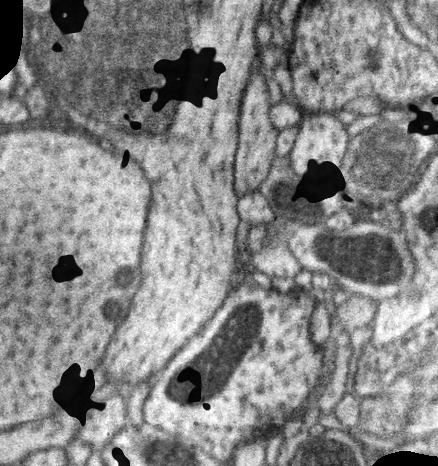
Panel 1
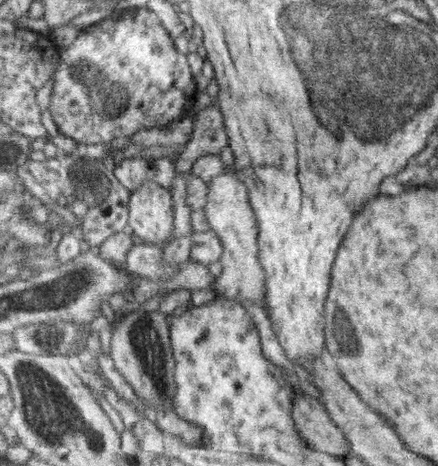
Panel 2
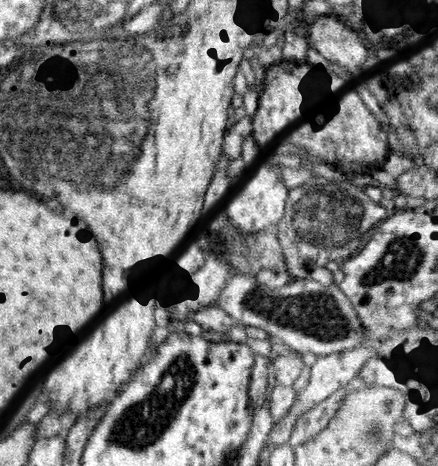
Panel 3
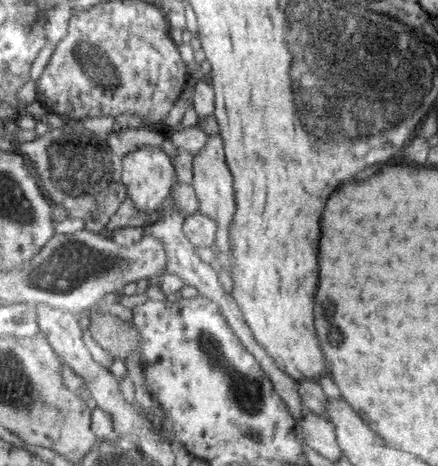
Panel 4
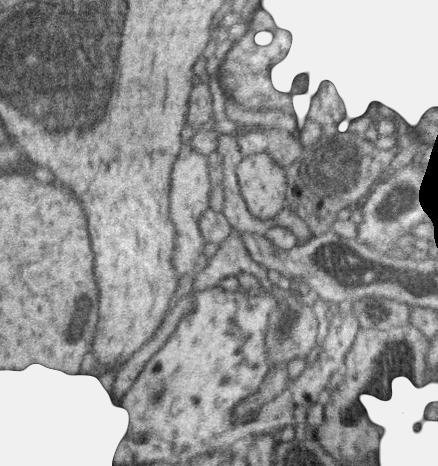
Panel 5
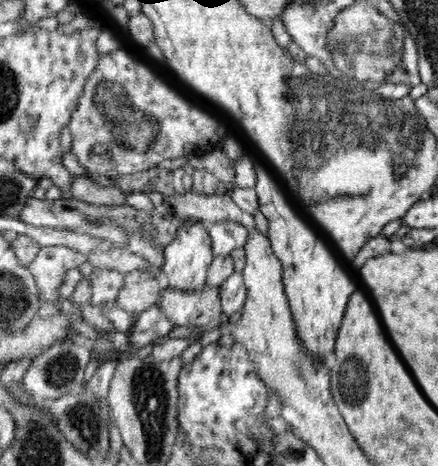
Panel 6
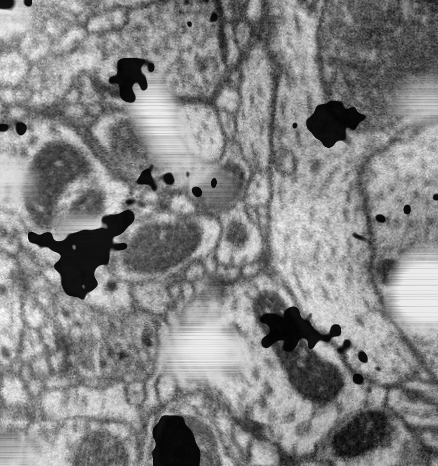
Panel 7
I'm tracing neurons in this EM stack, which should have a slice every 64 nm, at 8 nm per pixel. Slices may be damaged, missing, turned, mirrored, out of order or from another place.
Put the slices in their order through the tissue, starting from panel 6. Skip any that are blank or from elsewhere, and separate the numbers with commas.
6, 2, 5, 4, 3, 1, 7

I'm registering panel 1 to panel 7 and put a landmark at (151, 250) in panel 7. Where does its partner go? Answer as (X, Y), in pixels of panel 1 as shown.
(369, 260)

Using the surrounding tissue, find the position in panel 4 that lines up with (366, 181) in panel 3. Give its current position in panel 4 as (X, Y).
(47, 119)

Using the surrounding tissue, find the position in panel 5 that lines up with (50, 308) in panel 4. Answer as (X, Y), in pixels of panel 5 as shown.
(354, 301)

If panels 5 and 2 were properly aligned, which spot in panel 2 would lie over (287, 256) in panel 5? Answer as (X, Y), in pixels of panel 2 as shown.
(133, 273)

